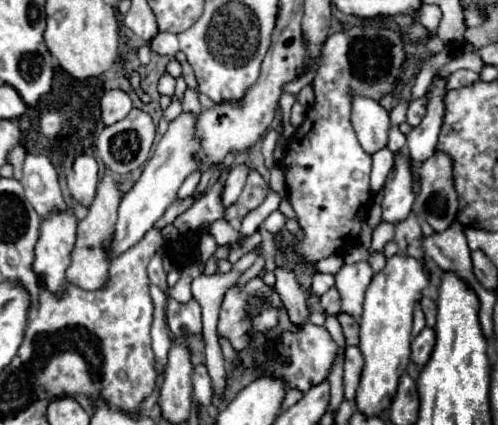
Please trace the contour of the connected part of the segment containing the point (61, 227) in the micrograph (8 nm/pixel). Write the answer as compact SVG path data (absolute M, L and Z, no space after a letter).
M71 211L55 213L41 221L41 235L35 245L33 271L51 293L61 293L67 283L65 271L71 263L77 219Z

